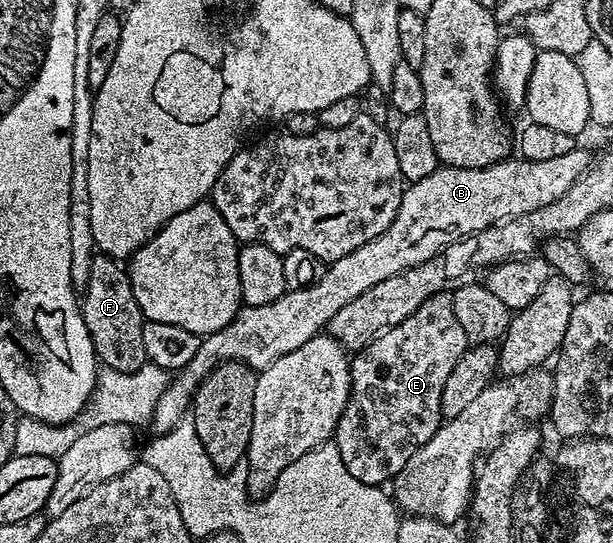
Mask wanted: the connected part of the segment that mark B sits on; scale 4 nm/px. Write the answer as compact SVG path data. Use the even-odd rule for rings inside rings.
M575 147L568 151L568 155L560 155L557 159L547 159L540 163L507 159L479 169L457 169L447 165L432 171L432 175L427 175L424 179L409 182L402 190L400 211L396 211L396 219L392 219L390 226L380 235L376 235L376 239L364 243L364 247L356 247L352 255L344 255L344 259L329 262L324 279L320 279L320 283L303 289L287 289L284 295L280 295L280 299L276 299L276 303L266 303L264 307L243 305L232 319L232 323L228 323L228 327L205 334L196 355L192 355L192 363L184 366L160 395L154 408L152 425L158 428L159 434L163 434L183 424L185 417L182 416L191 412L198 386L218 365L227 361L238 361L255 371L272 367L272 363L276 363L280 355L288 355L288 351L296 351L296 347L304 347L308 339L319 336L329 326L332 315L352 303L352 299L364 295L368 287L376 287L376 283L384 283L384 279L392 279L392 275L400 275L400 271L408 271L420 263L431 261L454 241L473 237L488 227L499 225L501 221L511 221L513 217L528 215L540 207L548 207L548 203L556 203L556 199L563 197L591 165L592 159L590 162L589 155L582 147Z

